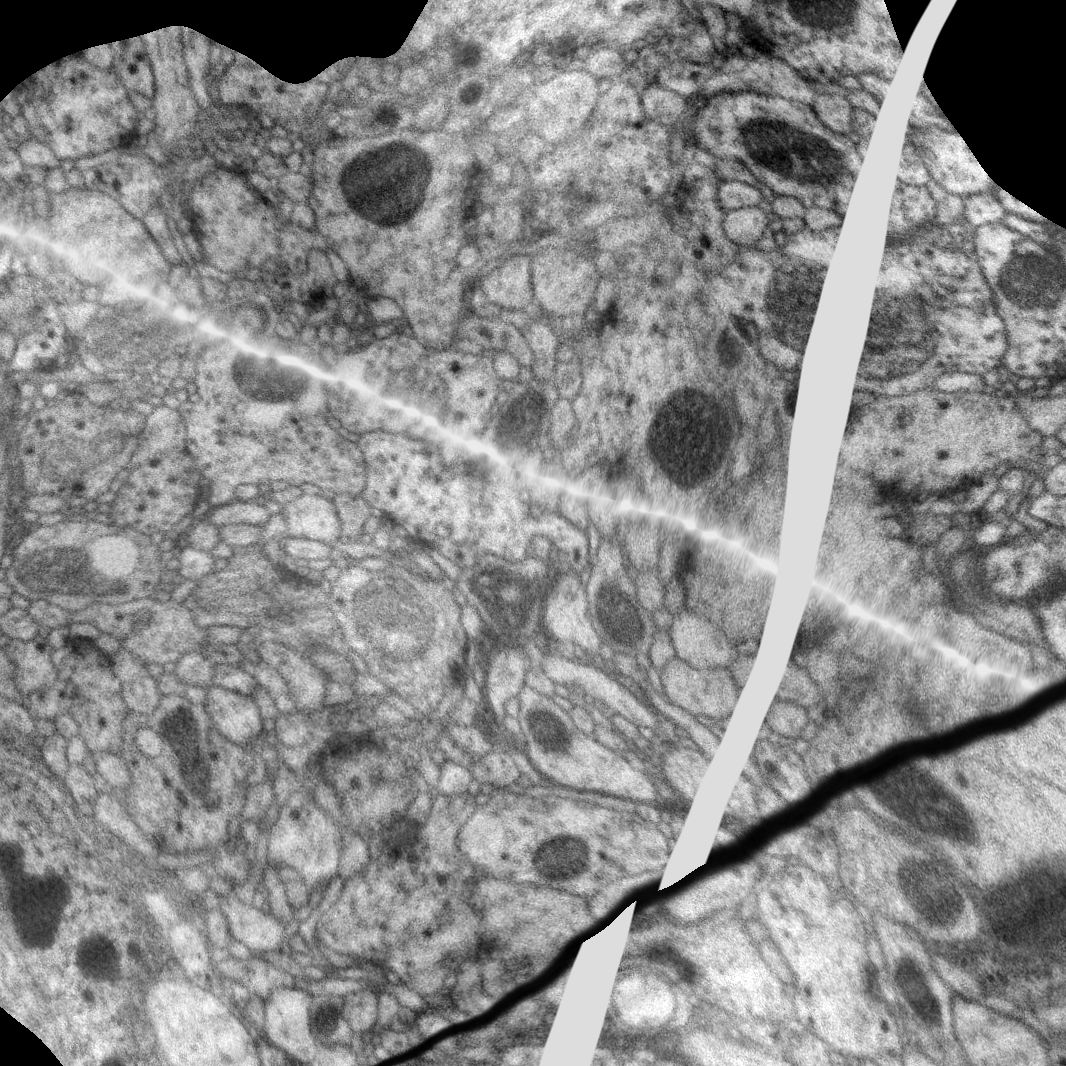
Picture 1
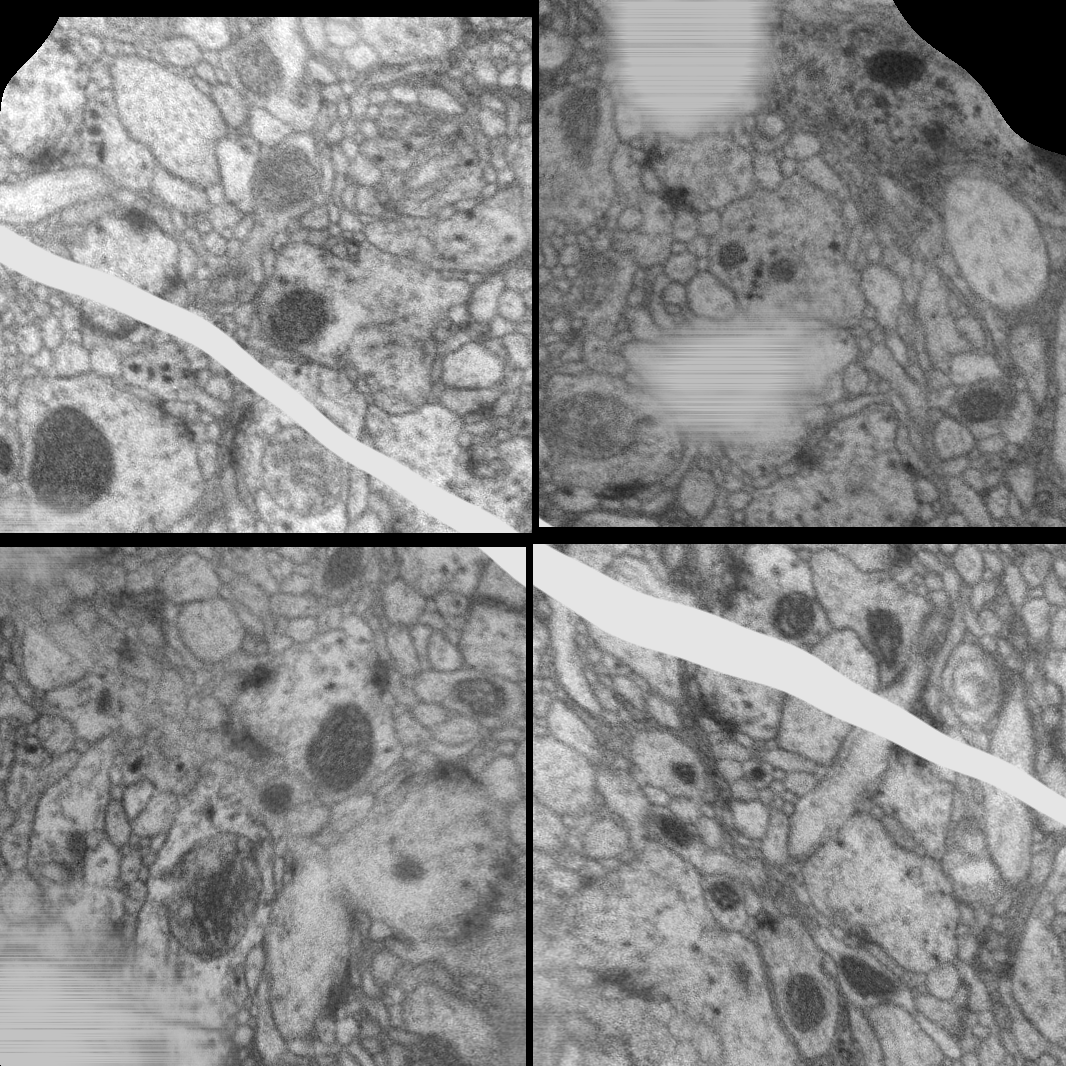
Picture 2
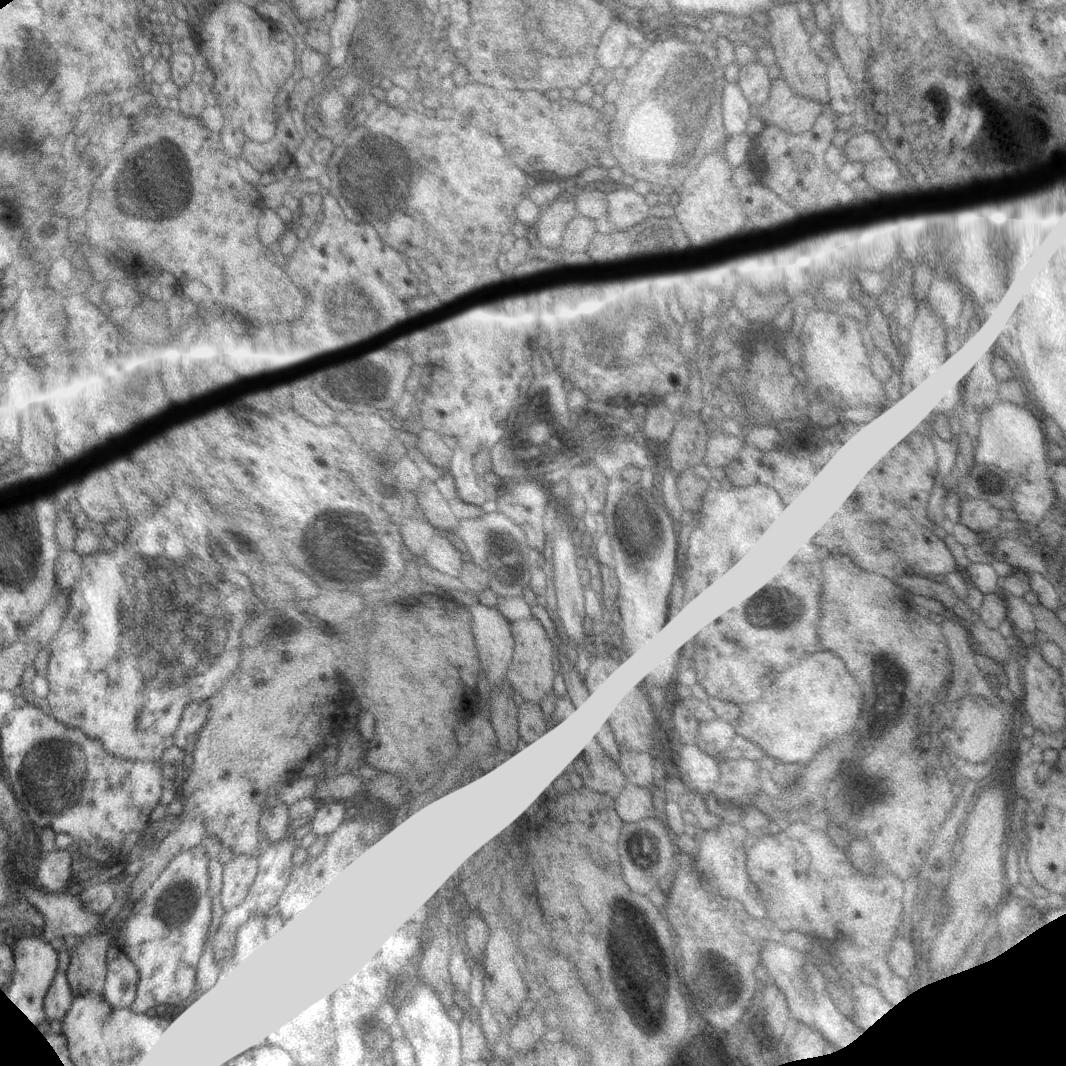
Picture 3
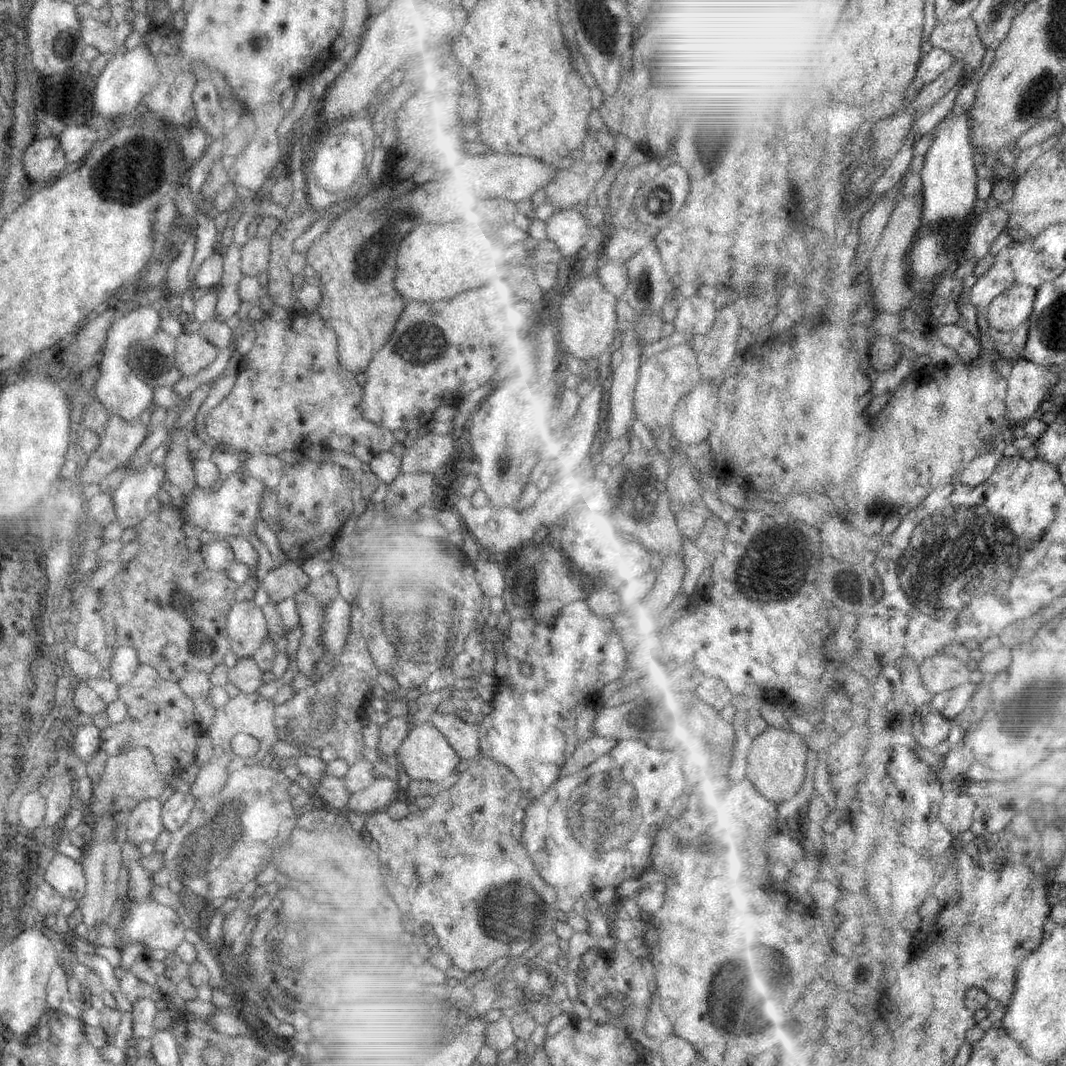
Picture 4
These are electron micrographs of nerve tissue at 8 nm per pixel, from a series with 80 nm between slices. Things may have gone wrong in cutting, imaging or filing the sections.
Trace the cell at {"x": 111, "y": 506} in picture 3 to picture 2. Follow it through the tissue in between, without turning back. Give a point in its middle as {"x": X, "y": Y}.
{"x": 155, "y": 817}

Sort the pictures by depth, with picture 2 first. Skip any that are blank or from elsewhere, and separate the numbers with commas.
2, 4, 1, 3

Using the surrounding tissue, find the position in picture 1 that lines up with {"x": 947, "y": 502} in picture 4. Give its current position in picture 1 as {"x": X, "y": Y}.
{"x": 906, "y": 379}

